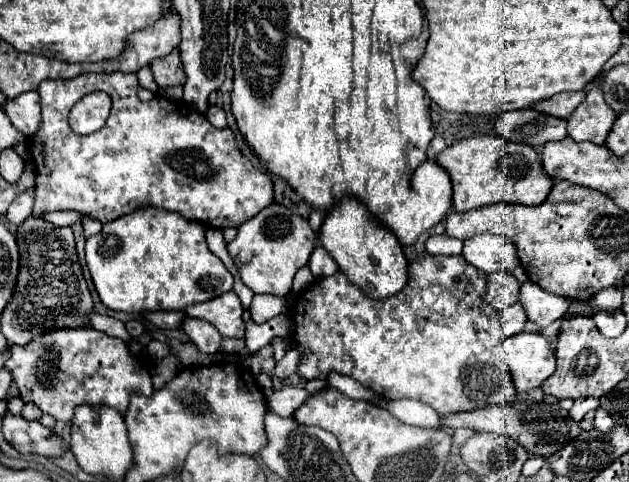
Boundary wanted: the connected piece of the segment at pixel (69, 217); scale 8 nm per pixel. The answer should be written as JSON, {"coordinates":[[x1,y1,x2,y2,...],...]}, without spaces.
{"coordinates":[[47,212,41,218,55,224,55,226,73,226,75,222,81,220,79,212]]}

